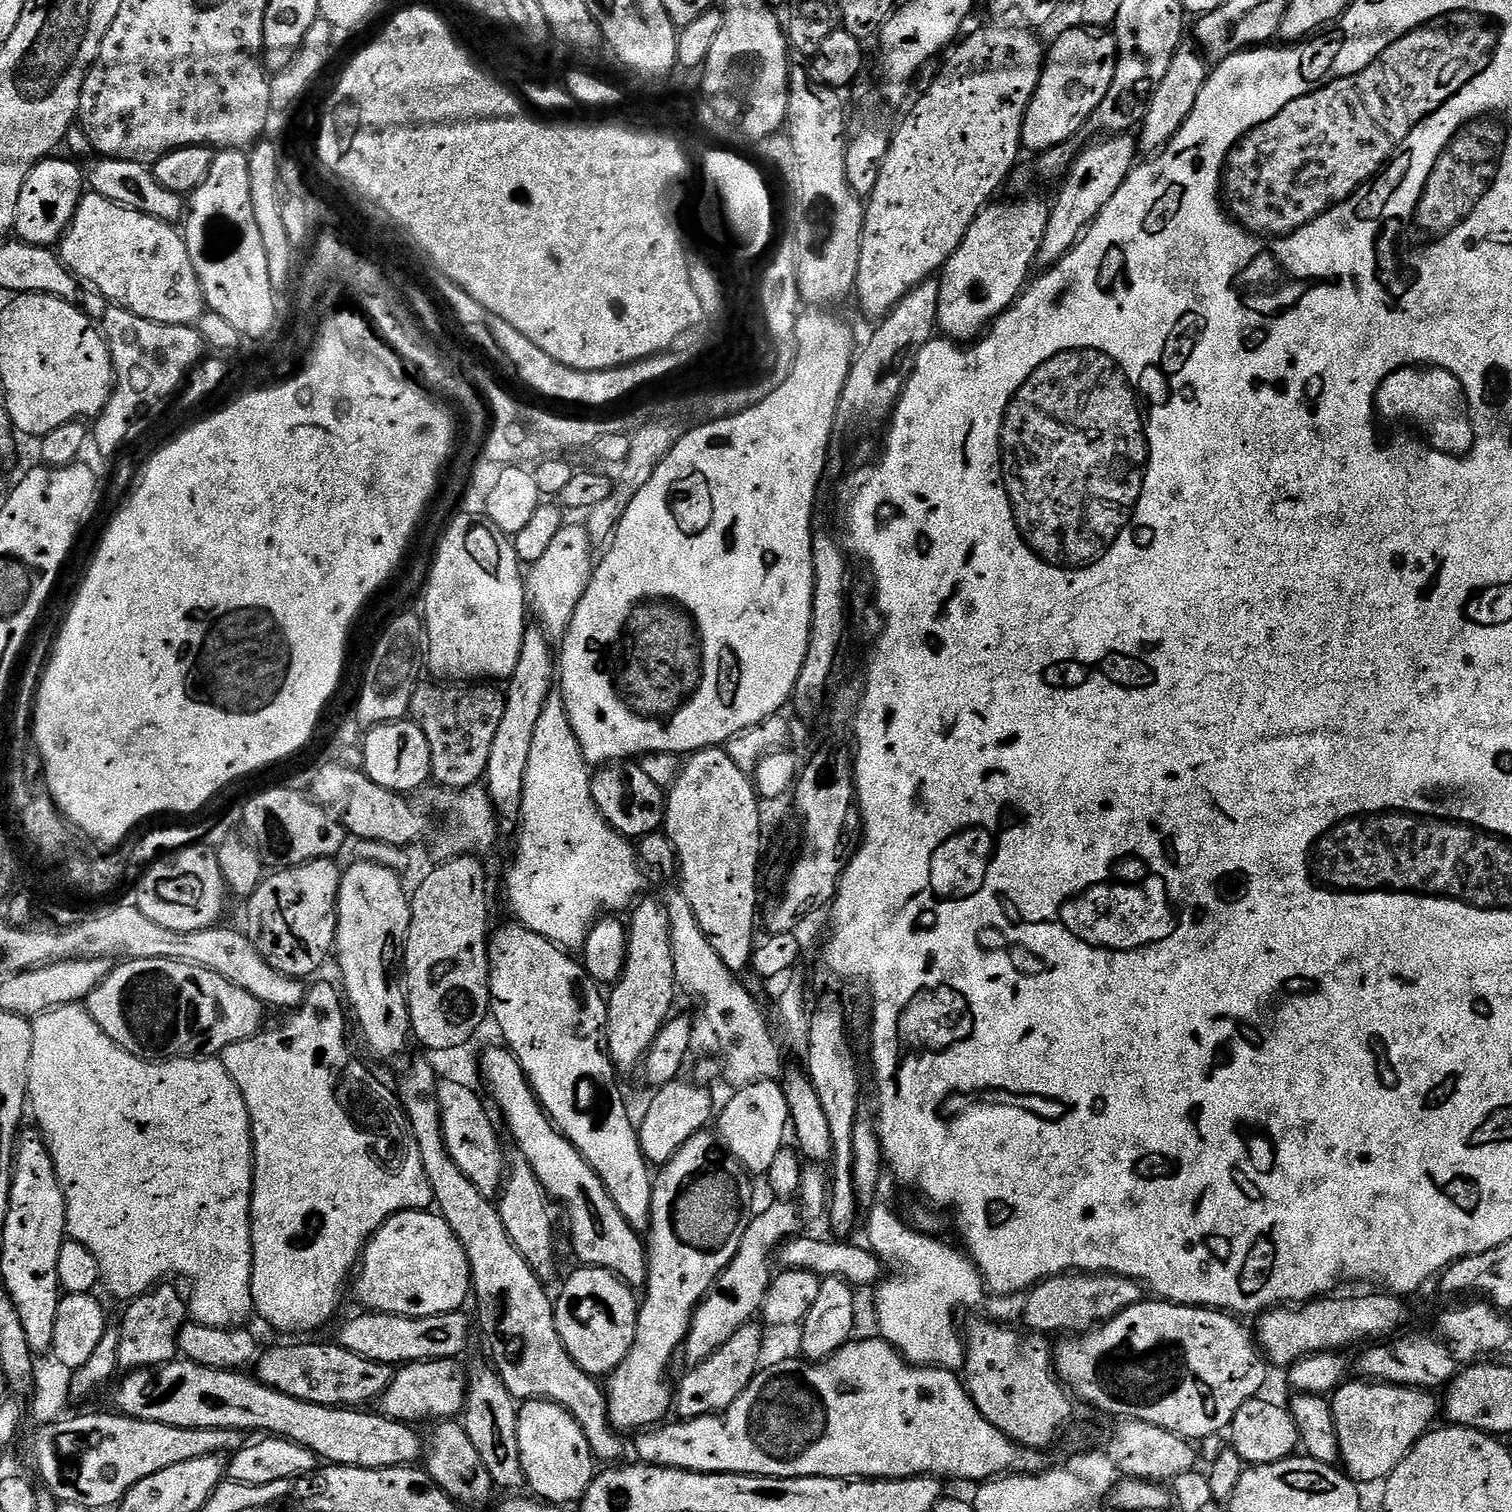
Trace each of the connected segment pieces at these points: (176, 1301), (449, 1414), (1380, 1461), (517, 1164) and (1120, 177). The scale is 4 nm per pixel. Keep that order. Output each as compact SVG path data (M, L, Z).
M164 1282L137 1296L127 1305L124 1317L118 1321L120 1341L118 1342L118 1362L124 1370L155 1368L177 1359L176 1335L189 1319L190 1313L185 1297L175 1288L175 1283Z
M416 1360L413 1364L397 1367L392 1373L390 1386L379 1396L379 1411L389 1420L439 1422L459 1417L464 1411L464 1399L468 1396L466 1368L454 1360Z
M1345 1382L1331 1397L1332 1413L1338 1430L1340 1464L1343 1471L1356 1481L1357 1485L1383 1482L1406 1458L1406 1454L1420 1441L1425 1432L1433 1427L1432 1419L1438 1416L1438 1400L1431 1391L1410 1388L1407 1384L1385 1384L1383 1382Z
M522 1158L511 1161L504 1177L504 1187L498 1193L498 1207L502 1226L510 1234L510 1242L526 1258L530 1270L539 1280L551 1282L556 1276L556 1236L552 1233L552 1216L548 1213L550 1197L545 1192L542 1182L534 1174L534 1170Z
M1108 134L1097 140L1100 140L1097 144L1092 144L1089 148L1081 147L1077 151L1075 160L1059 181L1060 193L1057 194L1056 201L1051 201L1046 234L1042 234L1038 257L1041 265L1057 264L1079 242L1084 229L1096 221L1098 214L1102 214L1106 202L1110 202L1110 198L1122 190L1122 182L1126 182L1137 163L1138 140L1135 135Z

